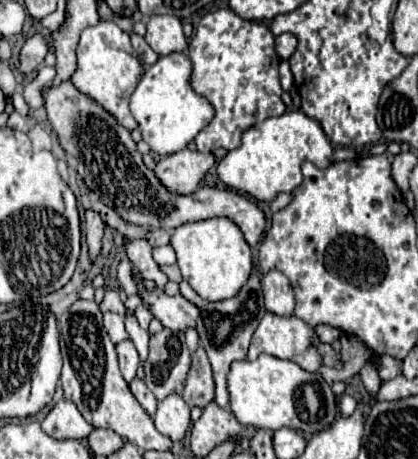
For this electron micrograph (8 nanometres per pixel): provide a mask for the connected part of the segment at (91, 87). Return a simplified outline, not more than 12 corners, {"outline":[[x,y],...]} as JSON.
{"outline":[[85,28],[71,82],[127,130],[143,64],[129,34]]}

